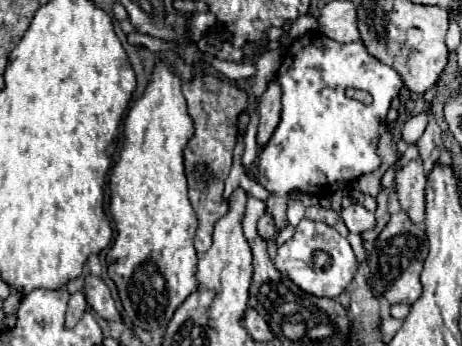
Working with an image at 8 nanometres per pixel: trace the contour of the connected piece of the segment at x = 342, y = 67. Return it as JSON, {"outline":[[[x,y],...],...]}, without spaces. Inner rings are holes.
{"outline":[[[309,32],[287,48],[275,80],[283,92],[281,122],[259,154],[257,182],[269,192],[265,200],[267,214],[281,230],[287,226],[285,208],[291,192],[299,190],[317,198],[329,198],[333,192],[327,192],[327,186],[343,188],[379,166],[377,144],[388,126],[387,114],[383,116],[391,100],[399,96],[403,80],[393,68],[369,56],[363,42],[339,44],[321,32]],[[347,88],[369,92],[373,98],[371,106],[345,96]]]}

